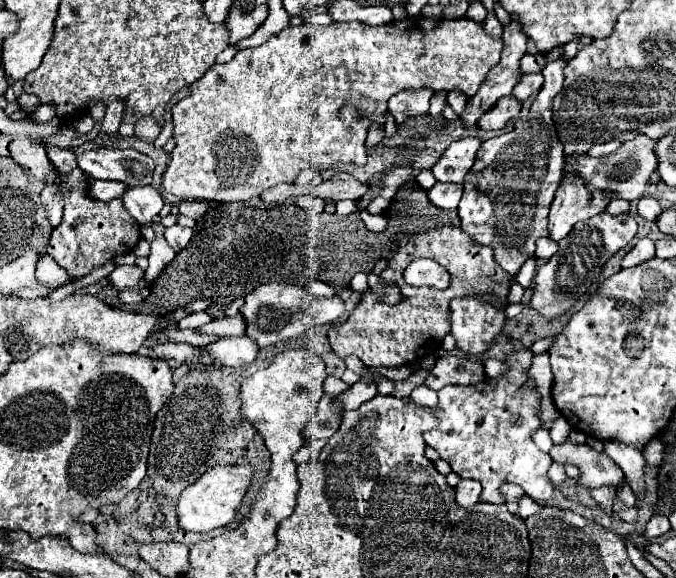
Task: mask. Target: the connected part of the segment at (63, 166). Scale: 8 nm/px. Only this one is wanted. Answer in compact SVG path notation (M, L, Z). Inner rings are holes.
M51 145L49 151L47 151L47 155L49 155L51 163L53 163L61 173L69 173L71 169L77 167L75 153L73 153L73 149L69 149L69 147L67 147L67 149L59 149L59 147Z

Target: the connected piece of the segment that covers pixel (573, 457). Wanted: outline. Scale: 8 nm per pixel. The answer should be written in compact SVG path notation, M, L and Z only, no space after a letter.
M565 441L563 445L557 445L557 461L579 467L579 479L575 485L577 491L591 491L605 485L619 487L625 479L623 469L605 451L595 451L589 445L575 445Z

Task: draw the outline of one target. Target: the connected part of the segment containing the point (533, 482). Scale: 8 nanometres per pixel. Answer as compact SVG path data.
M519 351L507 359L509 373L499 381L487 379L479 385L447 385L437 391L441 409L441 425L425 433L425 441L433 447L441 459L445 459L455 473L465 479L477 479L483 485L481 501L503 503L501 483L517 483L533 501L543 503L553 495L553 485L547 471L553 463L551 455L537 449L531 441L531 433L541 427L535 409L541 395L537 391L519 393L521 383L527 379L527 367L531 365L533 353Z

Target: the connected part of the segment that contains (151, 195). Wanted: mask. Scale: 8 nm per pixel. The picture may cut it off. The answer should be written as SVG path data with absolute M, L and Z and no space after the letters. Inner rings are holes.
M145 185L141 189L131 189L127 193L123 193L123 203L127 207L127 211L133 215L133 219L145 227L153 221L155 215L159 215L161 207L165 205L159 191L153 189L151 185Z

